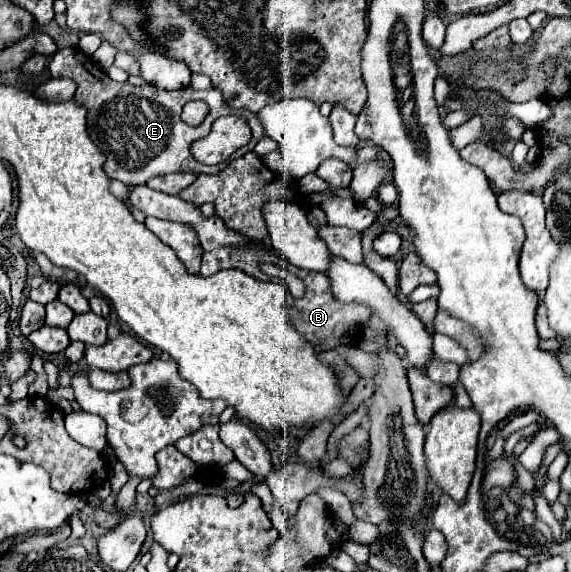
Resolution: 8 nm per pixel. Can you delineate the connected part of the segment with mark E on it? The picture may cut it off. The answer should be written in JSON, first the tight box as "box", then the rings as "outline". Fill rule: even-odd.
{"box":[48,48,264,186],"outline":[[[62,48],[58,50],[50,64],[48,64],[50,76],[54,78],[70,78],[76,82],[76,94],[80,106],[86,106],[88,110],[88,126],[90,126],[90,138],[92,142],[106,154],[104,170],[110,178],[118,178],[126,186],[138,186],[144,184],[152,176],[170,174],[170,172],[194,172],[194,174],[218,174],[226,168],[226,162],[218,166],[206,166],[190,154],[190,144],[202,136],[206,136],[210,124],[224,114],[238,114],[248,120],[252,128],[252,140],[240,150],[240,154],[254,150],[260,138],[264,138],[262,126],[254,112],[250,110],[234,110],[226,104],[222,98],[222,92],[218,88],[208,90],[192,90],[190,86],[184,90],[162,90],[150,84],[132,86],[128,82],[114,82],[88,54],[84,54],[78,48]],[[188,100],[206,100],[210,106],[208,116],[200,126],[190,126],[182,122],[182,106]]]}

